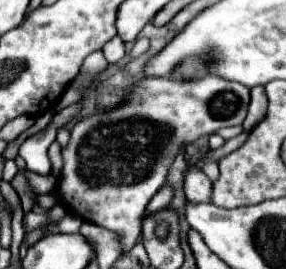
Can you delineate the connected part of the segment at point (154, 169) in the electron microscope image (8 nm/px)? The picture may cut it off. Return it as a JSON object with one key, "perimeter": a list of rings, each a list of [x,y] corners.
{"perimeter":[[[203,75],[203,77],[197,77],[197,79],[187,79],[187,81],[173,81],[173,79],[167,79],[167,77],[149,77],[149,79],[143,79],[141,83],[133,85],[131,89],[127,89],[127,95],[125,99],[109,109],[109,111],[99,111],[99,113],[93,113],[89,117],[83,117],[77,121],[77,125],[73,125],[71,129],[71,139],[69,143],[63,147],[61,155],[63,155],[63,171],[61,171],[61,179],[57,181],[57,195],[61,197],[61,203],[67,207],[67,209],[73,209],[73,215],[89,221],[89,223],[95,223],[103,229],[109,229],[111,233],[115,233],[119,237],[119,243],[121,243],[121,249],[127,253],[129,247],[133,247],[137,243],[137,239],[141,237],[141,219],[143,219],[143,213],[147,209],[147,203],[151,201],[151,197],[161,189],[161,185],[165,183],[167,179],[167,173],[169,173],[169,167],[173,165],[175,161],[175,153],[179,153],[185,145],[197,141],[199,137],[203,135],[211,135],[215,133],[217,129],[221,127],[233,127],[233,125],[241,125],[245,115],[247,115],[247,107],[249,107],[249,89],[241,83],[235,83],[235,81],[225,81],[221,77],[215,77],[215,75]]]}

